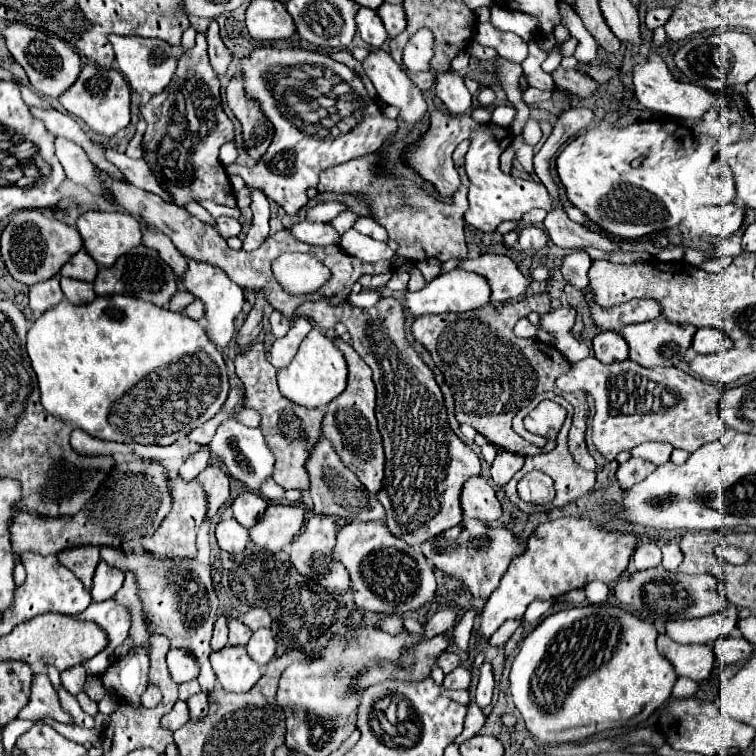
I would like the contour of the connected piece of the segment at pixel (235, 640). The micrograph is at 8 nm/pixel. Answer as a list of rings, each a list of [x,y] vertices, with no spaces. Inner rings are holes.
[[[239,619],[229,621],[229,645],[247,645],[253,631],[245,627]]]

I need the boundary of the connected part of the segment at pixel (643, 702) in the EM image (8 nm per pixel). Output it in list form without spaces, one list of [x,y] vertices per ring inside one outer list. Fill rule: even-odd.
[[[587,605],[587,607],[569,607],[569,609],[563,609],[563,611],[557,611],[549,617],[545,617],[521,643],[521,651],[519,655],[513,659],[513,665],[511,665],[511,673],[509,673],[509,685],[511,685],[511,697],[513,697],[513,705],[515,709],[521,713],[523,721],[525,721],[525,727],[529,729],[531,735],[537,737],[539,743],[567,743],[567,741],[579,741],[579,739],[585,739],[593,733],[599,733],[599,731],[605,731],[605,729],[617,729],[617,727],[633,727],[633,725],[639,725],[643,721],[647,721],[669,697],[671,697],[671,689],[677,681],[677,673],[675,669],[671,667],[671,663],[659,655],[657,647],[655,647],[655,639],[657,639],[657,629],[635,617],[633,613],[625,611],[625,609],[619,609],[619,607],[613,607],[613,605]]]

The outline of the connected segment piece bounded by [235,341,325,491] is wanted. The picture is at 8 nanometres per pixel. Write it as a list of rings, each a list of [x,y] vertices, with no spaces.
[[[261,341],[253,343],[251,349],[243,355],[235,357],[235,367],[237,375],[247,391],[247,407],[257,409],[261,413],[261,425],[259,429],[265,435],[265,443],[269,445],[273,457],[275,457],[275,467],[273,467],[273,479],[283,487],[283,489],[307,489],[309,479],[303,463],[307,461],[307,451],[311,451],[311,443],[319,439],[321,435],[321,419],[325,415],[323,409],[315,407],[301,407],[285,399],[275,383],[275,367],[269,363],[265,347]]]

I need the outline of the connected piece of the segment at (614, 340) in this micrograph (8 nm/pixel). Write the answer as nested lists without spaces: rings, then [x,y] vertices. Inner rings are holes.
[[[601,331],[593,337],[593,351],[601,363],[615,363],[627,359],[627,341],[615,331]]]

